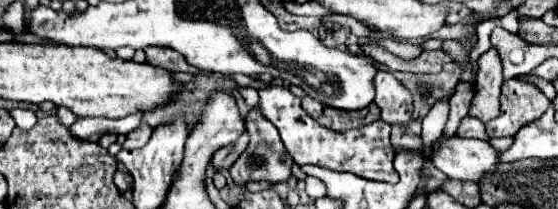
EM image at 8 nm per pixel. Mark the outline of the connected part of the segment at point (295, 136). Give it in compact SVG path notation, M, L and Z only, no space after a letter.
M268 86L260 90L260 110L272 120L278 128L280 138L286 146L286 152L292 156L296 164L316 164L336 172L350 172L366 180L380 182L398 182L398 172L392 166L394 150L390 144L390 124L384 120L374 120L362 128L352 128L350 132L334 132L330 128L322 128L312 116L302 108L302 100L294 96L286 86Z

